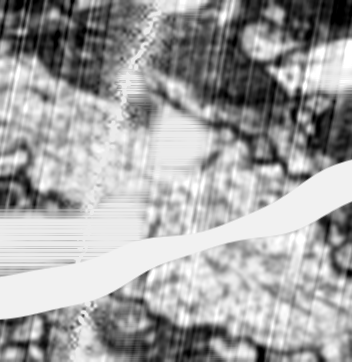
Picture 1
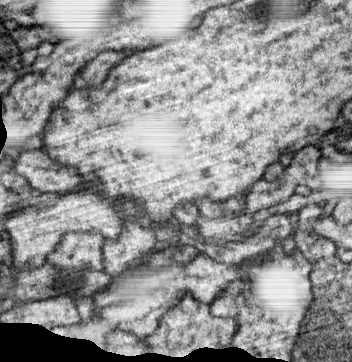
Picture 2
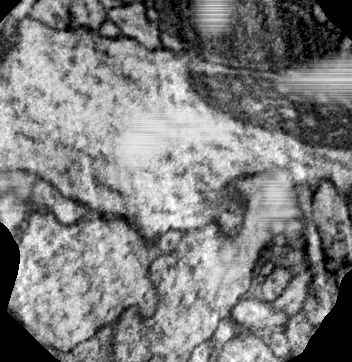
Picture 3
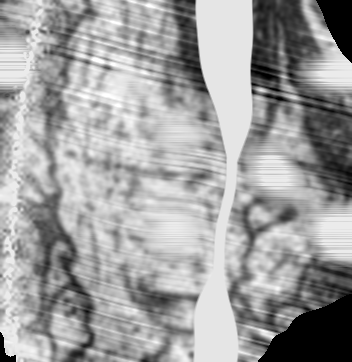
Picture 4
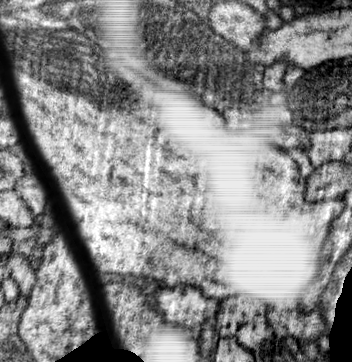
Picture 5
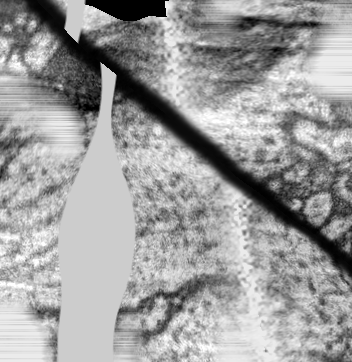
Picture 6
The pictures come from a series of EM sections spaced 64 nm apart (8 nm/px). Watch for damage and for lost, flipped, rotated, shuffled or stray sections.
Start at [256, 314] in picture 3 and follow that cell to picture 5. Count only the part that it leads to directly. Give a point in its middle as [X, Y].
[6, 206]

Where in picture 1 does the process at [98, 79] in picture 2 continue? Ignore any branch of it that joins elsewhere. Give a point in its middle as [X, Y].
[261, 150]

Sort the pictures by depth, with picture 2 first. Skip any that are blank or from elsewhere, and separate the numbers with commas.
2, 4, 1, 5, 6, 3

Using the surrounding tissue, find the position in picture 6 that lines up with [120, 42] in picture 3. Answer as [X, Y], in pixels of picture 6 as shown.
[17, 154]

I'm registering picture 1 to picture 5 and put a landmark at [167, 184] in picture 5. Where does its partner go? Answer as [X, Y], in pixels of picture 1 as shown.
[209, 221]

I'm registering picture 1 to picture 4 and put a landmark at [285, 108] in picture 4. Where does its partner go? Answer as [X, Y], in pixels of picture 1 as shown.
[165, 84]

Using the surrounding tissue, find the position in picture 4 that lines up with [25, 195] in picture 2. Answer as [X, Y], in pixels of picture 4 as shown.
[147, 330]

